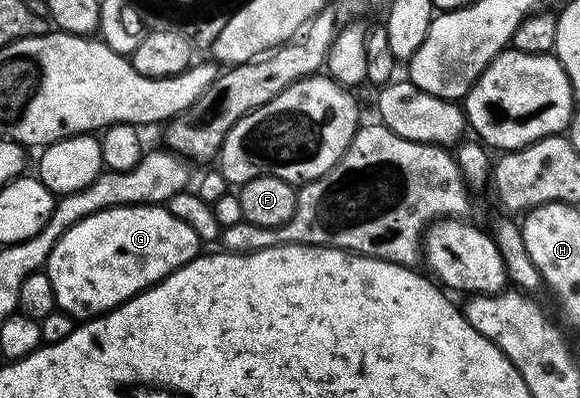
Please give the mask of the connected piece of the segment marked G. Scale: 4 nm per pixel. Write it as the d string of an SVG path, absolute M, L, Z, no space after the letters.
M126 204L124 208L105 208L68 228L63 238L59 238L55 250L51 250L47 271L51 286L55 286L58 309L69 316L78 316L76 319L84 322L94 316L105 315L131 297L152 288L160 280L167 279L172 272L191 263L202 248L203 242L195 234L195 230L191 230L187 222L179 222L179 218L175 218L168 207Z

